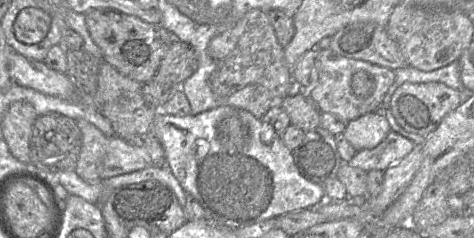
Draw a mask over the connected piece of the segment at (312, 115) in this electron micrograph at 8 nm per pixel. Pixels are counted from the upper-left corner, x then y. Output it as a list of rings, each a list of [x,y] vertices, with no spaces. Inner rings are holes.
[[[308,93],[288,95],[277,103],[289,116],[291,124],[304,132],[320,127],[321,111],[313,104]]]

